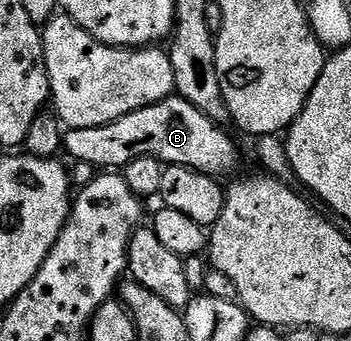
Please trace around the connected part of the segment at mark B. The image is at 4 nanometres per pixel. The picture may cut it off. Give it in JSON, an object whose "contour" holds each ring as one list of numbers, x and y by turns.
{"contour":[[171,95,163,102,147,106,143,110,135,110,115,122,107,122,103,126,91,126,90,128,70,128,63,136,64,155,70,156,70,161,87,162,98,170,123,170,135,158,155,158,165,166,178,168,190,168,196,172,202,172,214,178,221,176,232,177,237,168,237,144,224,132,222,125,216,120,207,118,191,102,187,102,182,96]]}

